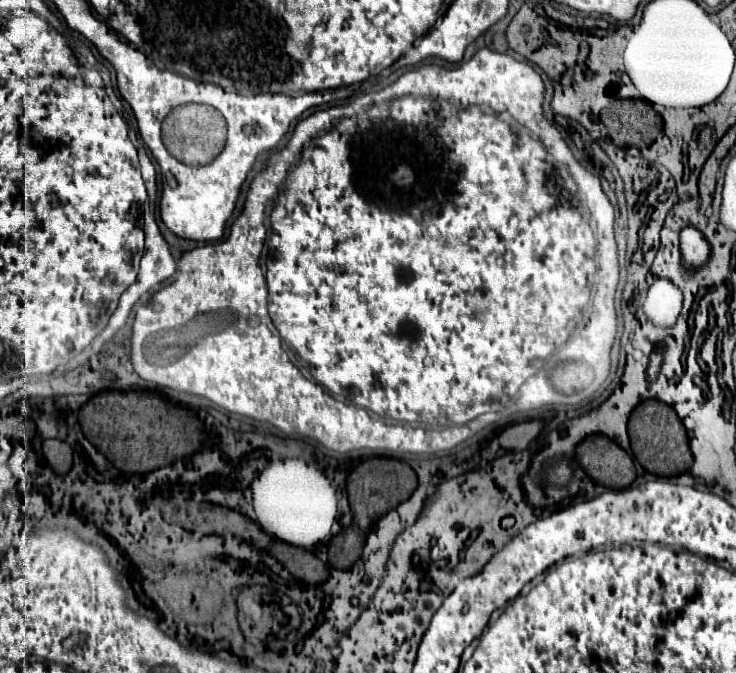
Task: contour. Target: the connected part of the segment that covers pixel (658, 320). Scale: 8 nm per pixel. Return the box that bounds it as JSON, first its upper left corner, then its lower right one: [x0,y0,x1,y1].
[641,277,683,329]

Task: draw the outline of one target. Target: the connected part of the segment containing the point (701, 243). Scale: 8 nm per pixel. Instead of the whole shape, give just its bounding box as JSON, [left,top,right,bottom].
[681,227,709,269]

